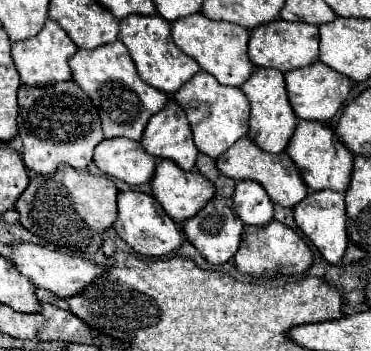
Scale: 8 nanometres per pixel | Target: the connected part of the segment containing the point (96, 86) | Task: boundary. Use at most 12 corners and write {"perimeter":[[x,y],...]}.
{"perimeter":[[120,41],[78,49],[72,81],[106,139],[140,141],[168,101]]}

